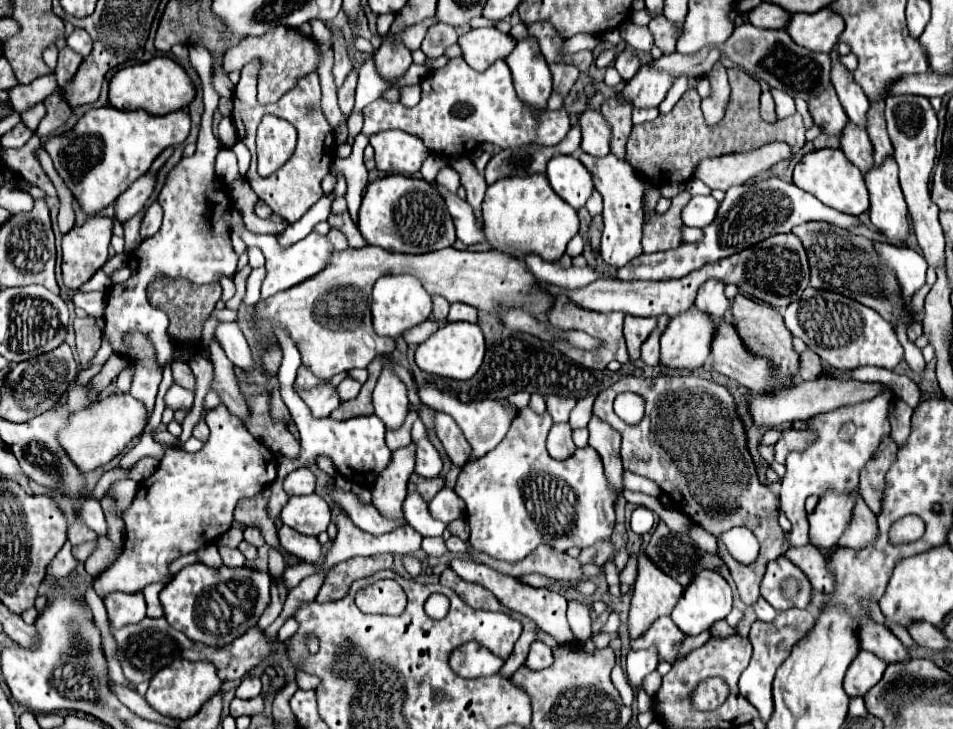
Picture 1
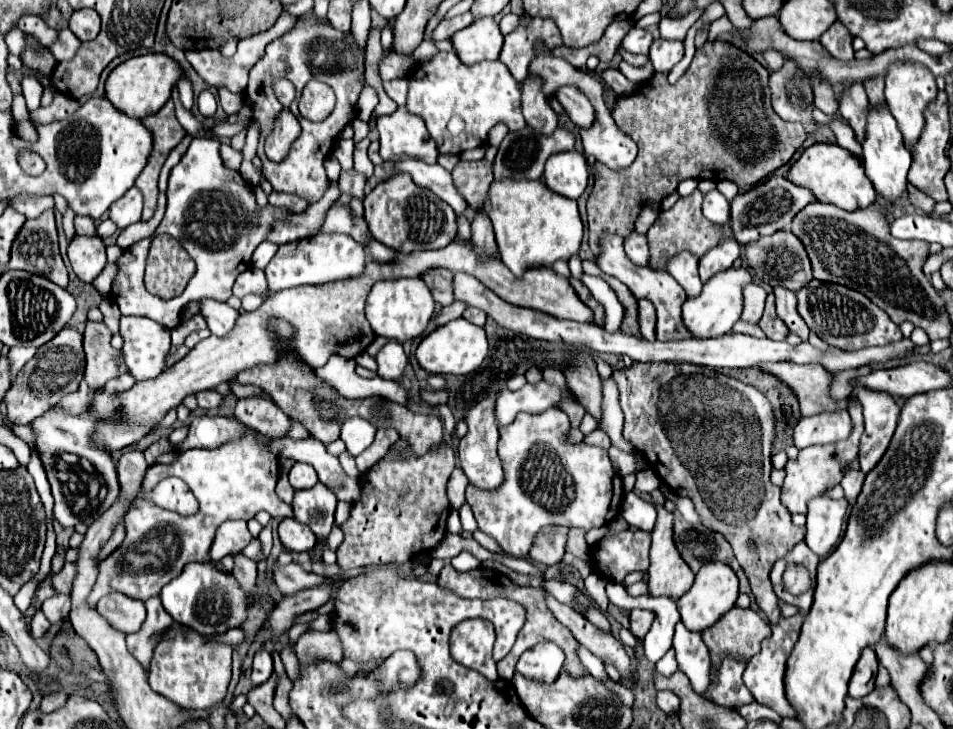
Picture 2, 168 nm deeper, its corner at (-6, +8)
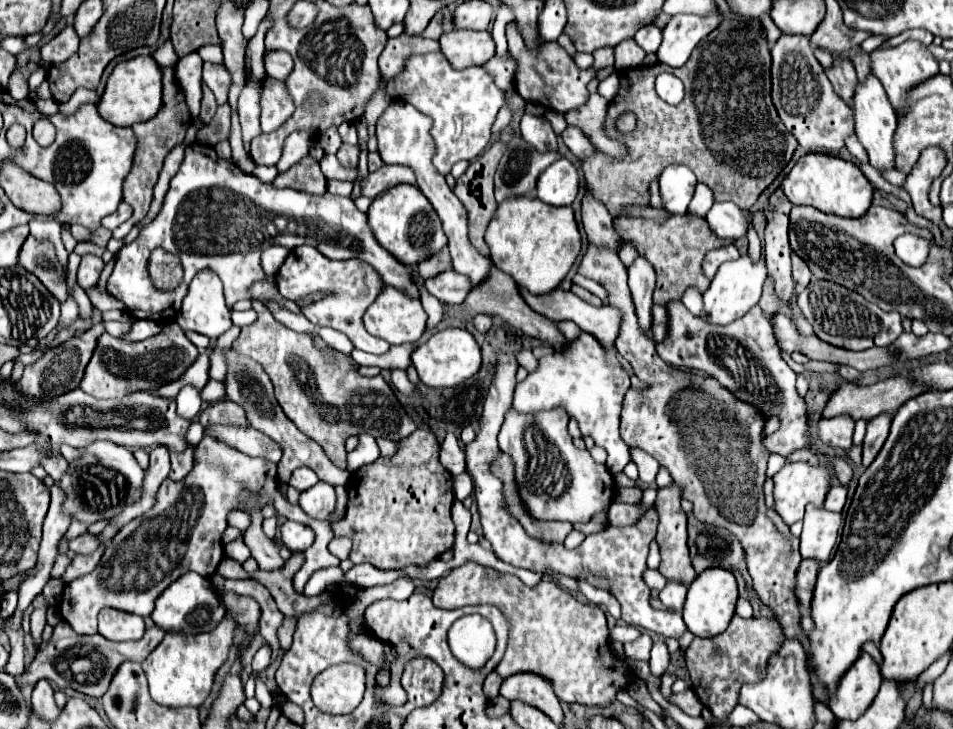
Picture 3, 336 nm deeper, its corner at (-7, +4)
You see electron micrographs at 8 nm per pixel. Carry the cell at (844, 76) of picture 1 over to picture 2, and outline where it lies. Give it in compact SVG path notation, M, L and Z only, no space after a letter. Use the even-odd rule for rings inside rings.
M835 22L831 26L831 30L827 30L823 36L821 36L821 44L825 46L825 50L829 50L829 54L837 60L843 60L843 62L851 62L855 60L855 50L851 46L851 40L853 36L849 34L849 30L845 30L841 26L841 22Z

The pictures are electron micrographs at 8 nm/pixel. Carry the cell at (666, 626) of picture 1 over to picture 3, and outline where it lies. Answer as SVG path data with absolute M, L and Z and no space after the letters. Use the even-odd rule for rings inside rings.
M616 624L612 630L610 630L610 638L620 642L620 644L626 644L626 642L632 642L640 636L642 632L634 626L626 626L626 624Z

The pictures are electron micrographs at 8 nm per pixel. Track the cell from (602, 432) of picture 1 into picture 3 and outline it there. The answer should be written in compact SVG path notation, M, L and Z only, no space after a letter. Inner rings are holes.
M492 266L492 270L490 270L490 278L488 278L486 282L482 282L482 286L478 286L476 290L472 290L472 292L468 294L468 298L464 300L462 308L464 308L466 312L474 312L474 314L484 314L484 312L486 312L486 314L492 314L492 316L500 316L500 318L502 318L504 322L508 322L510 326L522 330L524 334L528 334L528 336L532 336L532 338L538 338L538 340L550 344L554 350L560 350L560 348L566 344L566 338L558 332L556 324L554 324L552 320L544 318L542 314L534 312L534 310L524 302L520 290L518 290L518 286L516 286L516 282L514 282L508 274L500 272L500 270L494 268L494 266Z

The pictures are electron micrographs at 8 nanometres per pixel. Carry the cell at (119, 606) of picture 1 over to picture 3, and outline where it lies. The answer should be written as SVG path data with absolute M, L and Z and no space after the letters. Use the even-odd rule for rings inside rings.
M106 608L98 614L98 632L114 642L138 640L144 634L144 618L114 608Z

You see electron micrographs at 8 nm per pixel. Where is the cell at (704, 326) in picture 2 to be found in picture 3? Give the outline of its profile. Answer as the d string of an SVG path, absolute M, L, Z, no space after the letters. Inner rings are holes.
M742 254L738 260L724 262L724 266L720 266L716 276L712 278L710 288L704 292L702 318L708 322L714 322L714 324L720 324L720 326L726 326L726 324L742 318L752 306L758 304L766 278L768 278L768 270L766 270L764 258L760 258L758 262L752 262L752 258L748 254Z

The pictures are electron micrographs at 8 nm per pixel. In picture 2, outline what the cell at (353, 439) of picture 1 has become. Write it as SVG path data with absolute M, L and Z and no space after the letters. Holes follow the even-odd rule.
M353 416L353 418L347 418L343 422L341 440L345 442L349 454L359 456L375 440L375 432L377 432L377 428L371 422Z

